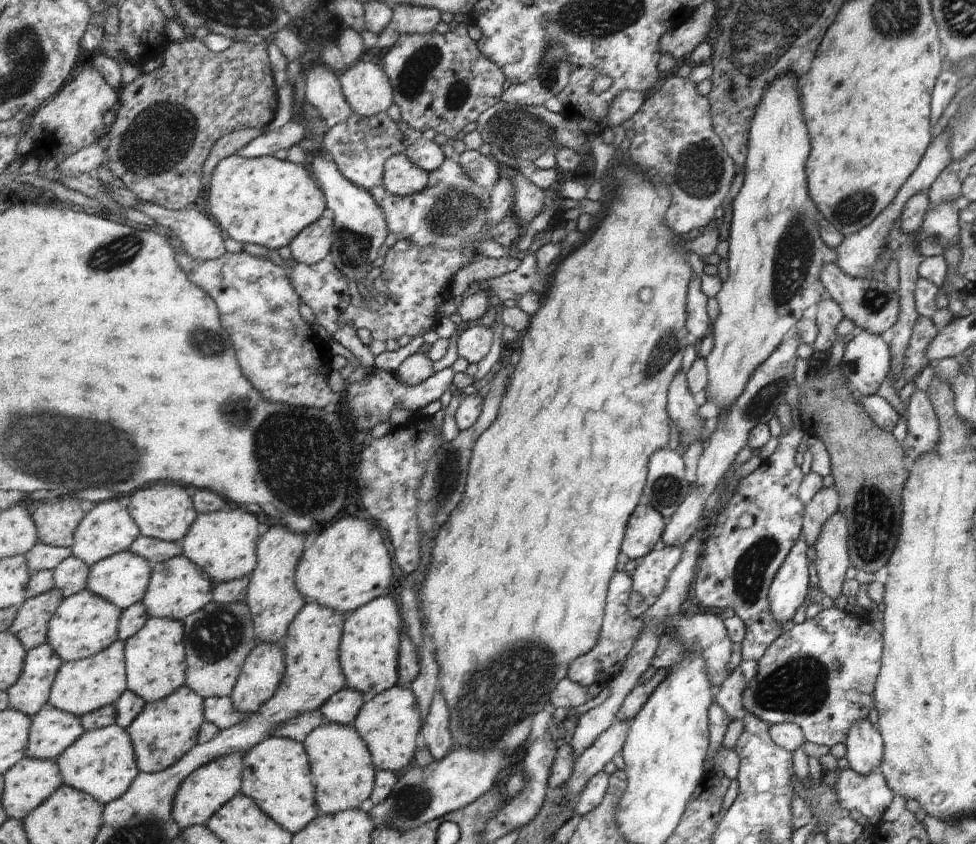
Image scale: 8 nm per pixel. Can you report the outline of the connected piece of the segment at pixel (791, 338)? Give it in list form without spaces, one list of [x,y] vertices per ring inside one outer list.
[[[795,332],[786,334],[777,349],[760,365],[760,368],[749,378],[748,385],[737,401],[725,412],[717,416],[717,429],[708,441],[702,445],[703,453],[698,459],[696,477],[697,481],[680,510],[670,518],[663,534],[663,544],[671,547],[684,547],[684,545],[698,532],[706,518],[706,507],[711,500],[720,481],[730,470],[733,460],[746,446],[749,432],[762,423],[767,424],[775,417],[775,410],[779,404],[786,402],[786,392],[789,382],[794,380],[794,364],[797,358],[797,347],[802,338]]]

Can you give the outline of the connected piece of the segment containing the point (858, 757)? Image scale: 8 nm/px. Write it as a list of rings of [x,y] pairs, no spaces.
[[[862,719],[851,724],[846,732],[844,757],[849,763],[849,769],[860,776],[877,772],[883,750],[881,736],[875,728]]]

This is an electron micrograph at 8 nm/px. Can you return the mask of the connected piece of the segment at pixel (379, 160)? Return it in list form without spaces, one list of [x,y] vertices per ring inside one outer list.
[[[355,113],[349,121],[335,126],[324,136],[325,149],[333,157],[340,172],[350,182],[367,191],[384,185],[385,164],[393,156],[405,153],[414,142],[397,128],[397,124],[386,113],[373,117],[361,117]]]

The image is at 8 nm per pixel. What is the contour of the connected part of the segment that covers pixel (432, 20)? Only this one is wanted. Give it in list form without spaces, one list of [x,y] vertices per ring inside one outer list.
[[[396,5],[393,10],[392,24],[378,36],[376,46],[380,48],[391,50],[406,35],[434,34],[441,22],[441,12],[436,9]]]

